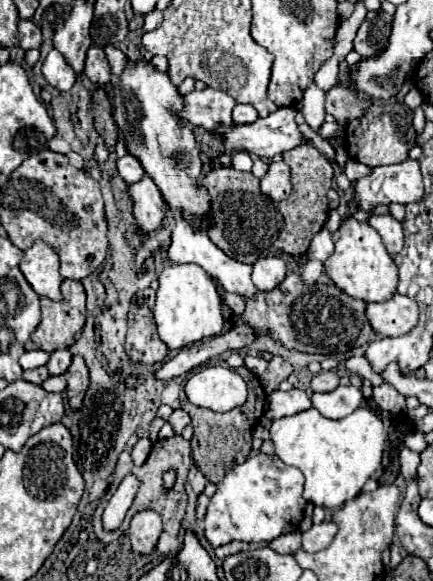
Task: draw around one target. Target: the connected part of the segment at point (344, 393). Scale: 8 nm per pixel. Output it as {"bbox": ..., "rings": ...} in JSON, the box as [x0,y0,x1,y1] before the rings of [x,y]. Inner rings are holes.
{"bbox":[312,386,362,420],"rings":[[[338,386],[332,392],[314,392],[312,394],[312,406],[324,414],[326,418],[332,420],[340,420],[348,414],[352,414],[352,410],[356,410],[362,402],[362,392],[354,386]]]}

